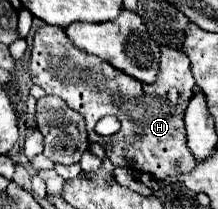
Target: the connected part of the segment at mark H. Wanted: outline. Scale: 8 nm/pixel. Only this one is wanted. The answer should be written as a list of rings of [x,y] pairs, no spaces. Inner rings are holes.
[[[42,25],[34,35],[28,71],[32,83],[40,85],[46,95],[62,97],[72,109],[84,115],[90,143],[100,143],[106,151],[106,157],[116,167],[146,171],[154,179],[162,181],[170,175],[180,175],[194,169],[194,159],[190,159],[190,149],[186,149],[184,111],[196,85],[190,71],[190,61],[180,51],[162,51],[162,63],[172,63],[172,69],[160,69],[154,85],[142,85],[140,81],[132,81],[132,77],[126,77],[122,71],[114,69],[100,57],[88,55],[86,51],[78,49],[68,39],[64,29]],[[172,87],[178,89],[178,105],[172,105],[168,101],[168,91]],[[104,115],[114,115],[122,123],[118,133],[100,137],[94,131],[96,123]]]

